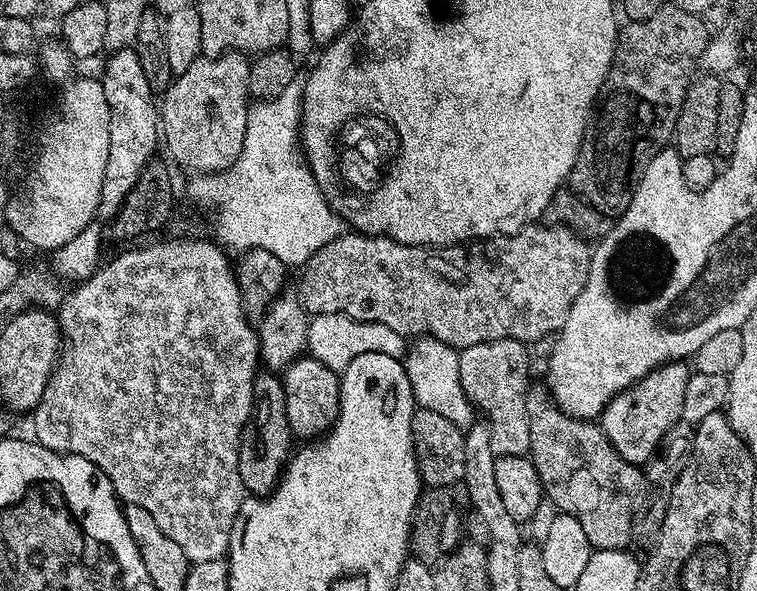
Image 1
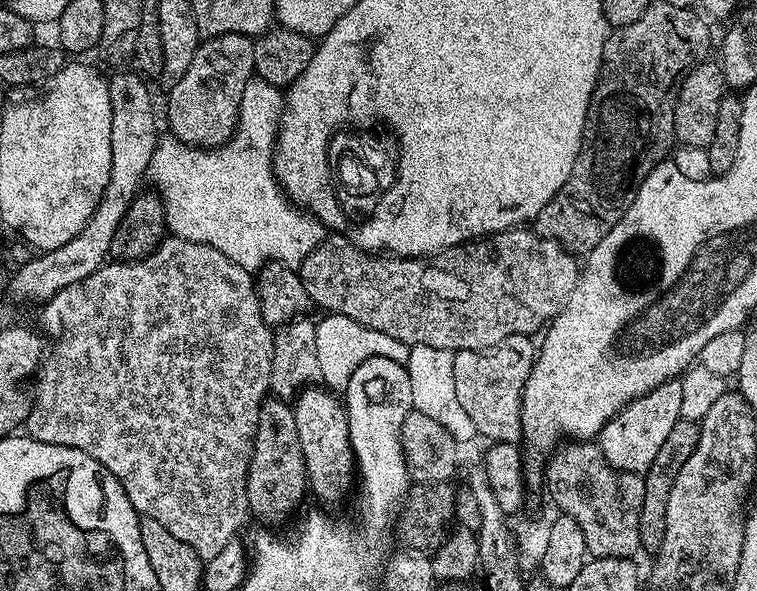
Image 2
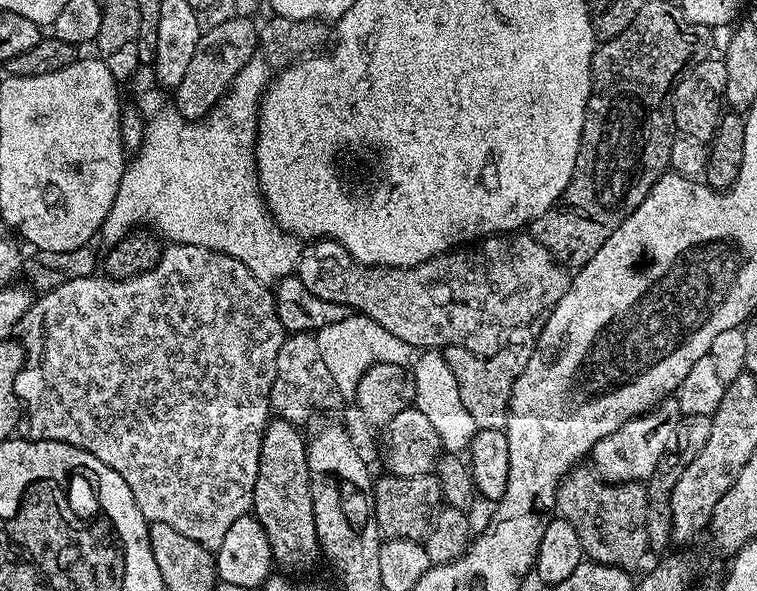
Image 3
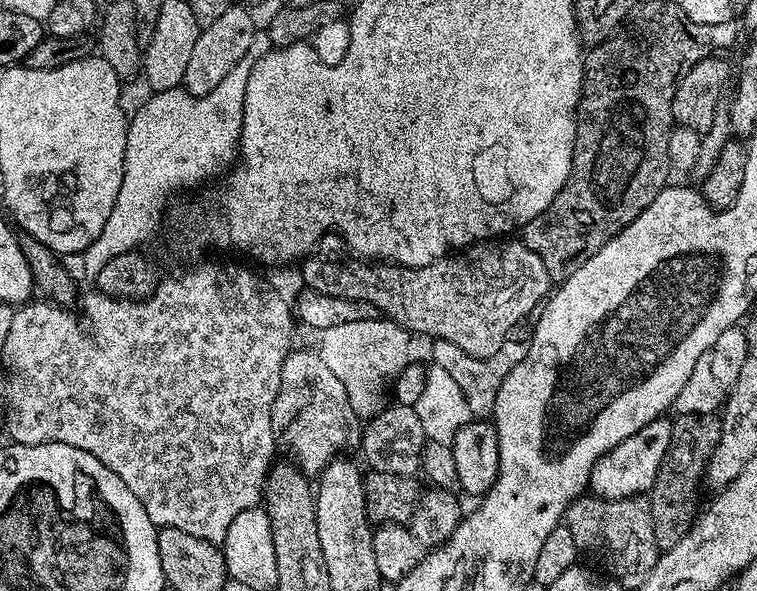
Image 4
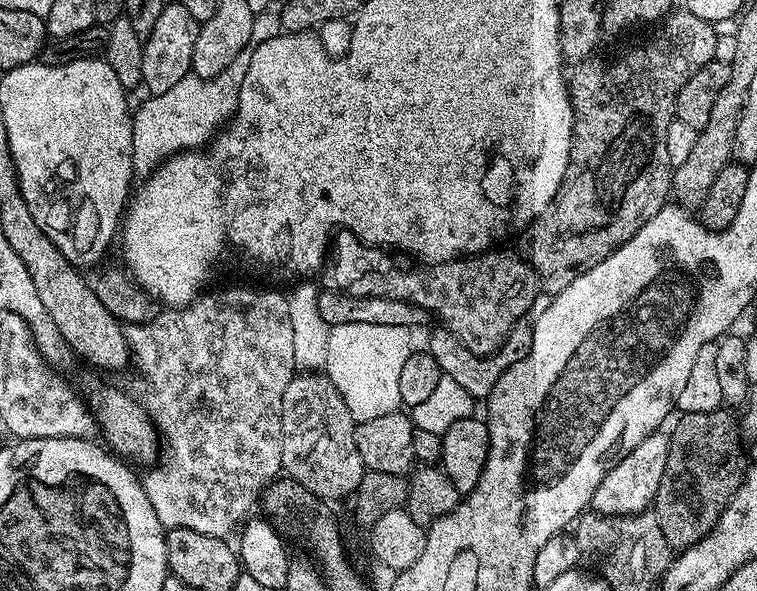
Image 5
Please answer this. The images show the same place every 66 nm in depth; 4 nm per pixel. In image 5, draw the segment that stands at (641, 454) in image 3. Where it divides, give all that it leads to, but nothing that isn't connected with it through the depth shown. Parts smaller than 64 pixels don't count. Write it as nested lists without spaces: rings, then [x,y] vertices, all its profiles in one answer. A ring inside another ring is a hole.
[[[664,430],[651,432],[634,450],[612,465],[611,470],[602,478],[598,490],[594,490],[590,508],[604,516],[633,516],[653,507],[658,486],[662,486],[662,474],[666,474],[666,458],[670,454],[669,433]]]

